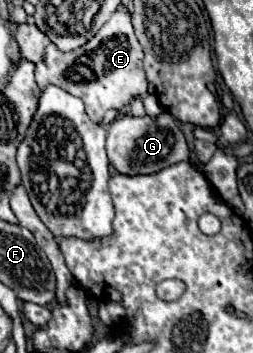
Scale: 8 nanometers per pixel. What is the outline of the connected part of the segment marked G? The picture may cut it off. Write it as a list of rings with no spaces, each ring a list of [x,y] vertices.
[[[167,111],[159,113],[157,117],[123,115],[121,119],[115,119],[107,129],[107,155],[109,161],[115,165],[115,171],[129,175],[145,175],[157,173],[179,161],[187,161],[189,145],[179,127],[179,121]]]

